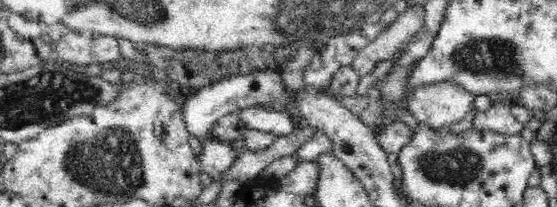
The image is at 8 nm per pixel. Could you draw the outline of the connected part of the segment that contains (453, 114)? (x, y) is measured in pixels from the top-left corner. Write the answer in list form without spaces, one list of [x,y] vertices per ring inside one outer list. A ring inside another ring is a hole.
[[[455,82],[425,83],[409,95],[408,111],[433,129],[461,121],[473,109],[474,95]]]

